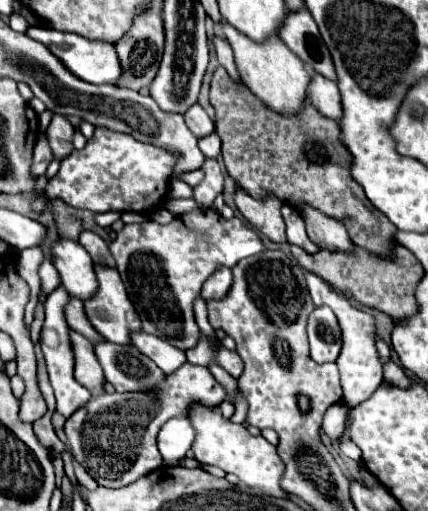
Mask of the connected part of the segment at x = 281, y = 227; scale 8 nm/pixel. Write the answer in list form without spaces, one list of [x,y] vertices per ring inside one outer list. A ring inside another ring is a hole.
[[[236,187],[236,207],[238,211],[254,225],[258,227],[270,241],[274,243],[288,243],[286,239],[286,225],[280,213],[282,201],[278,197],[264,197],[254,199],[250,197],[242,187]]]

